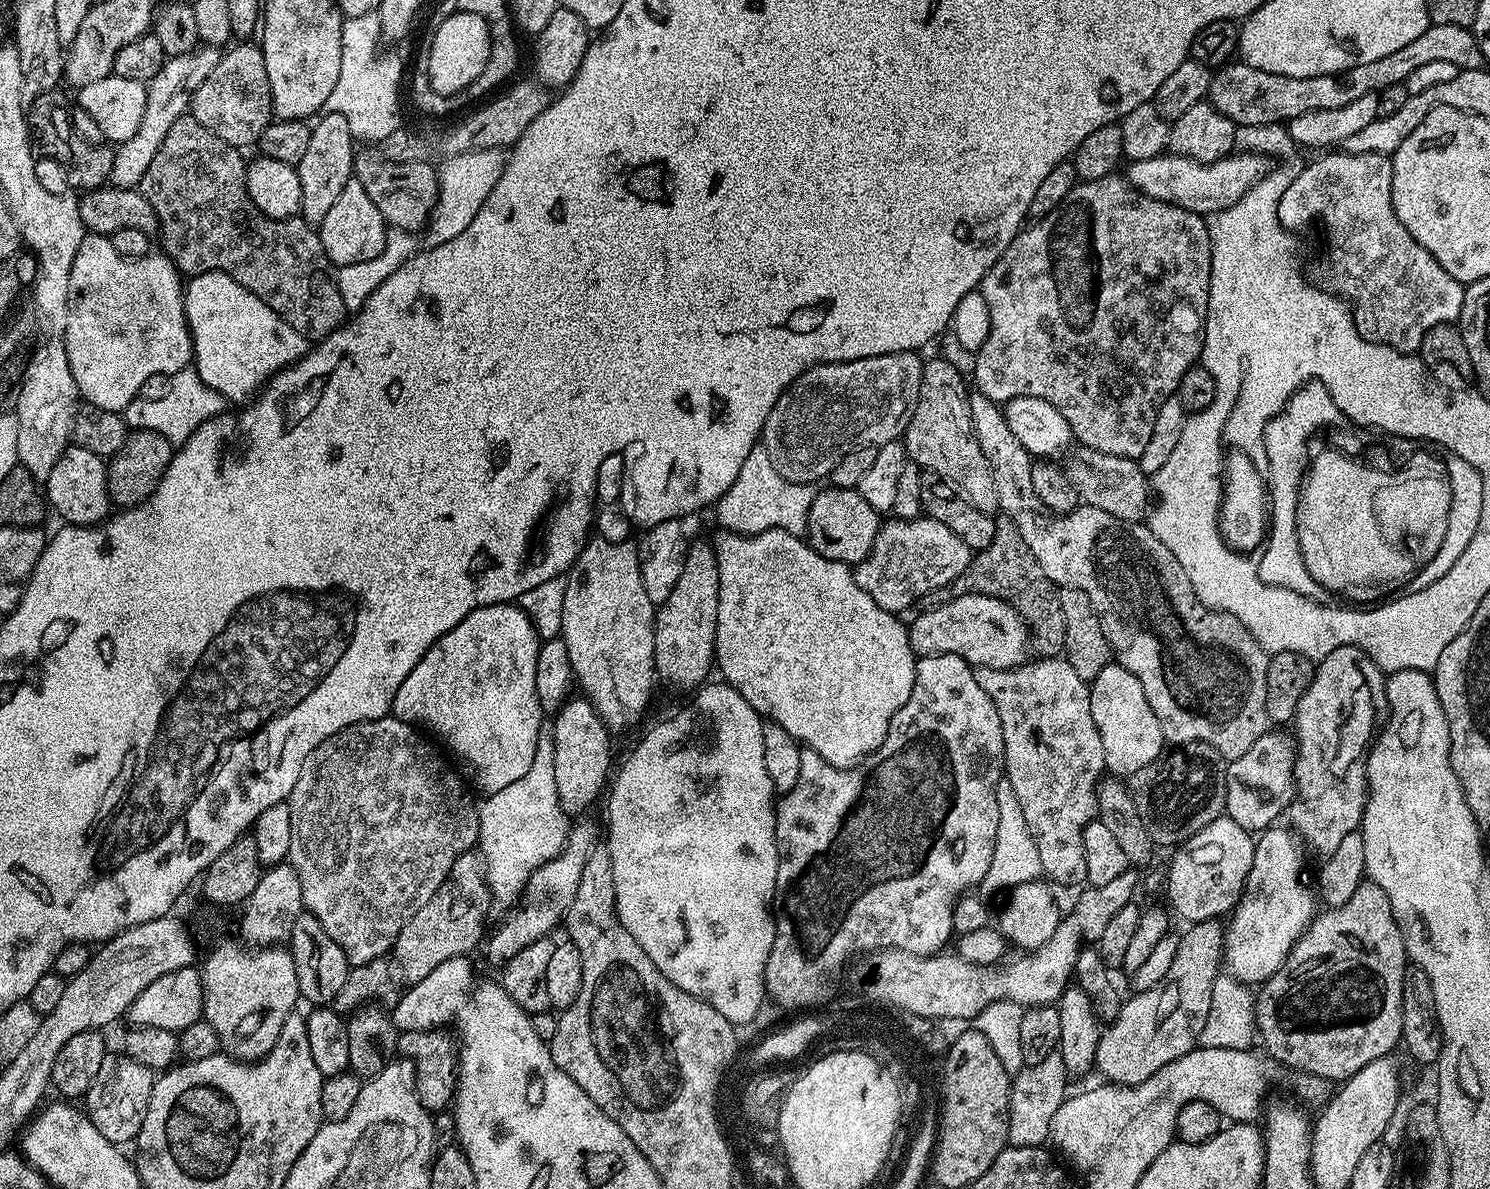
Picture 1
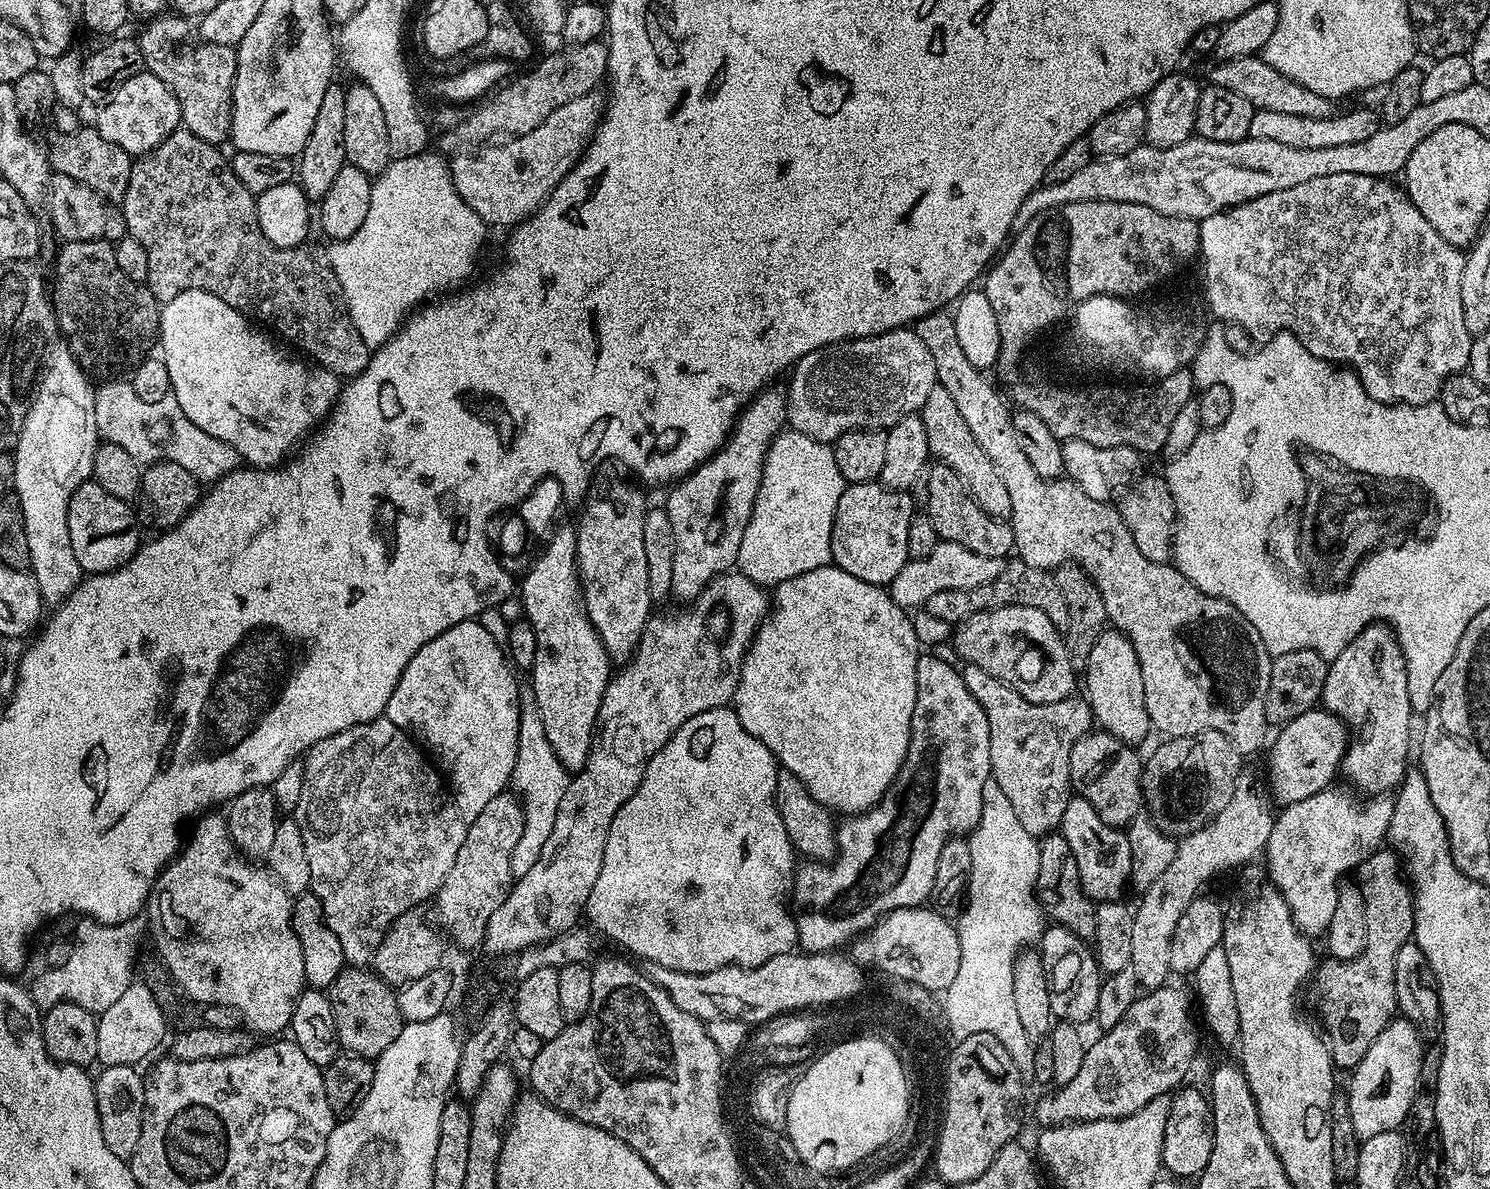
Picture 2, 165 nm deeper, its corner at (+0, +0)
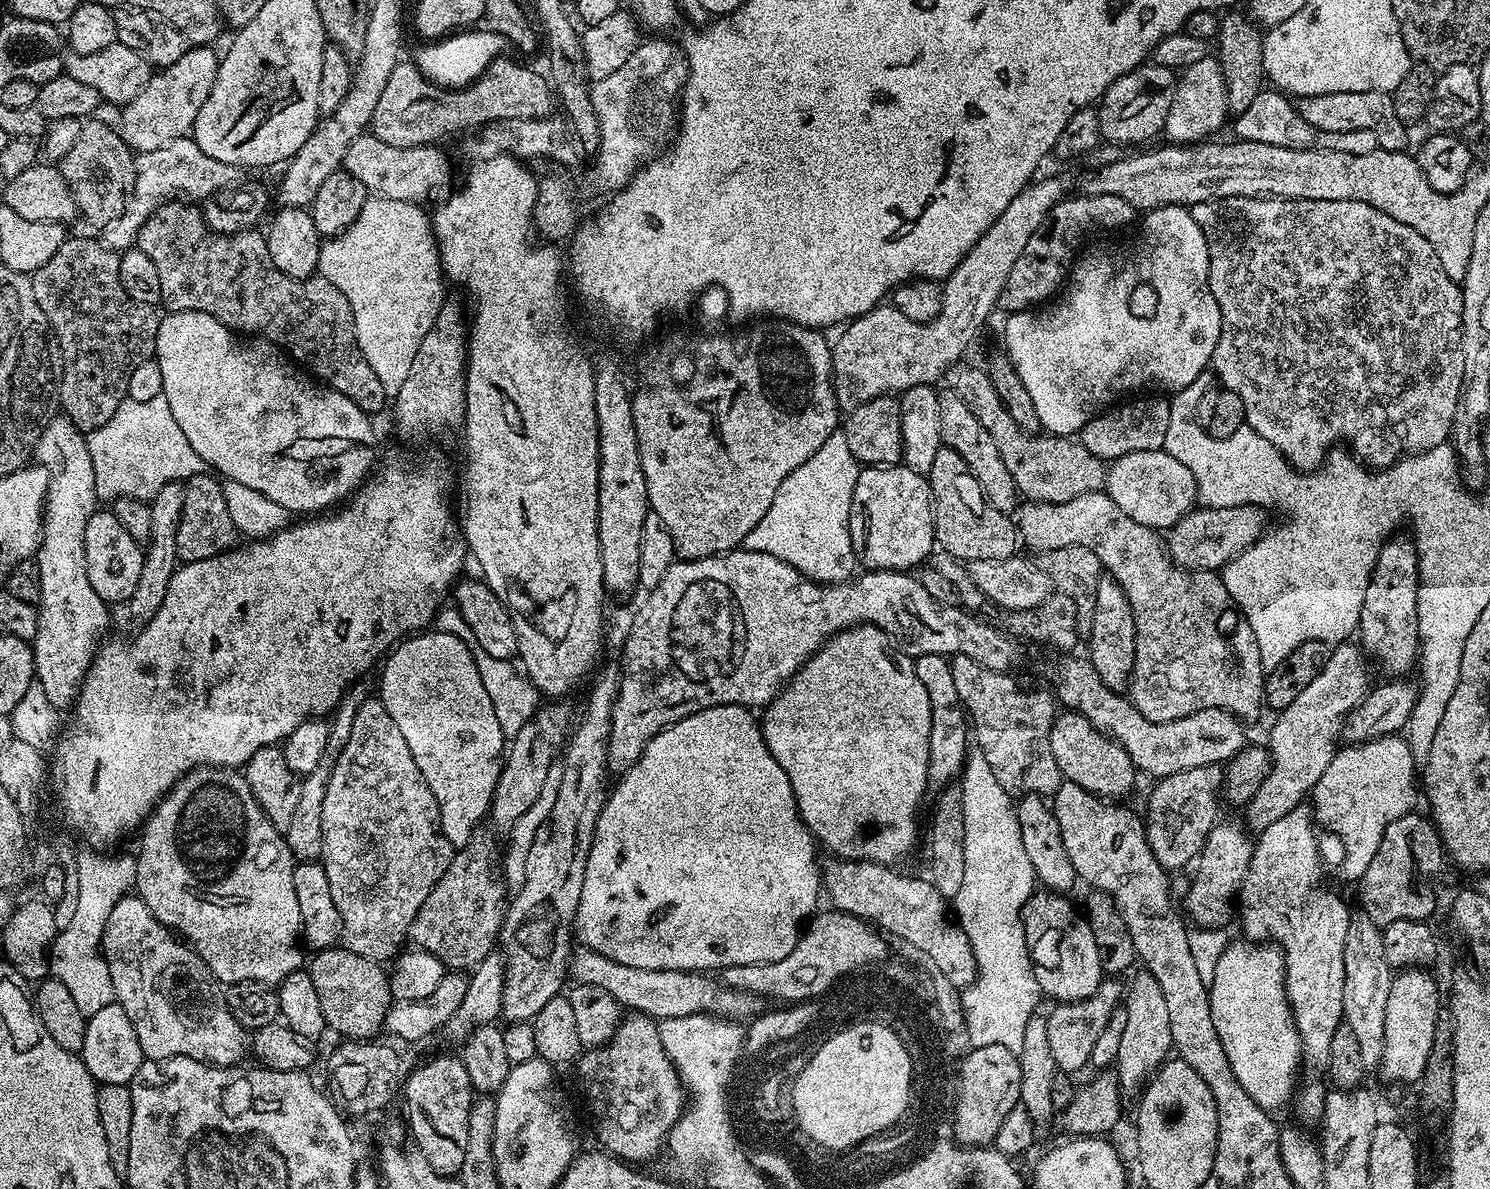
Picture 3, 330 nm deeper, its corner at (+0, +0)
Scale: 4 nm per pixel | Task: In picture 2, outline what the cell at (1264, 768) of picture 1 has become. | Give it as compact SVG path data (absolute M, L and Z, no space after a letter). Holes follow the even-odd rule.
M1317 706L1306 714L1298 714L1289 724L1283 725L1280 732L1271 741L1268 752L1268 784L1272 787L1270 796L1277 805L1283 806L1302 802L1310 794L1318 794L1333 783L1338 776L1340 763L1344 760L1344 751L1348 749L1350 729L1340 719Z

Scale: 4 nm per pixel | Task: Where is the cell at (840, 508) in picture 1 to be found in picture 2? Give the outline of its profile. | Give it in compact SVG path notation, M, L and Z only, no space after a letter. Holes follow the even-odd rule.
M879 482L848 484L838 500L837 510L833 516L831 563L835 567L846 570L846 574L854 574L854 578L862 578L862 582L881 586L891 585L898 570L902 570L902 566L910 559L907 552L907 539L914 508L908 495L907 491L885 488Z

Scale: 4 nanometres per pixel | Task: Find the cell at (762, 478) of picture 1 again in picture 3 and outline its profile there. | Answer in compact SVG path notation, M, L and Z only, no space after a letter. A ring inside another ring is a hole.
M837 428L802 466L796 467L783 479L782 484L775 491L770 510L758 525L750 530L750 534L744 539L743 549L770 554L771 557L793 565L803 576L810 577L816 583L841 584L851 579L855 573L856 559L850 542L849 514L860 469L861 465L850 453L844 432Z

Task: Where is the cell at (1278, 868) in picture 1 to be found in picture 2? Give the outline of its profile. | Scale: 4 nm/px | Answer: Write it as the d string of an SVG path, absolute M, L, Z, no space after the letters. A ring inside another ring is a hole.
M1329 786L1318 794L1310 794L1310 798L1302 798L1302 802L1283 805L1275 813L1262 860L1266 865L1269 880L1280 891L1294 922L1301 932L1309 937L1323 937L1327 933L1330 917L1334 914L1338 902L1340 881L1359 868L1366 857L1385 843L1392 817L1393 797L1381 794L1365 801L1365 804L1352 805L1352 800L1346 793L1339 792L1336 786Z

